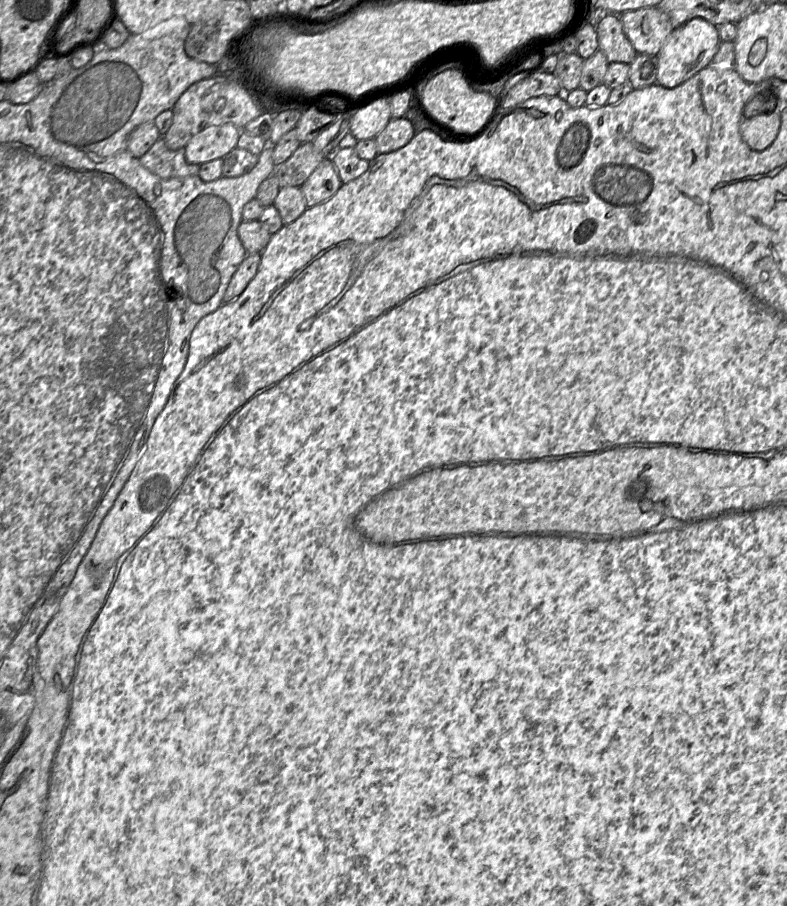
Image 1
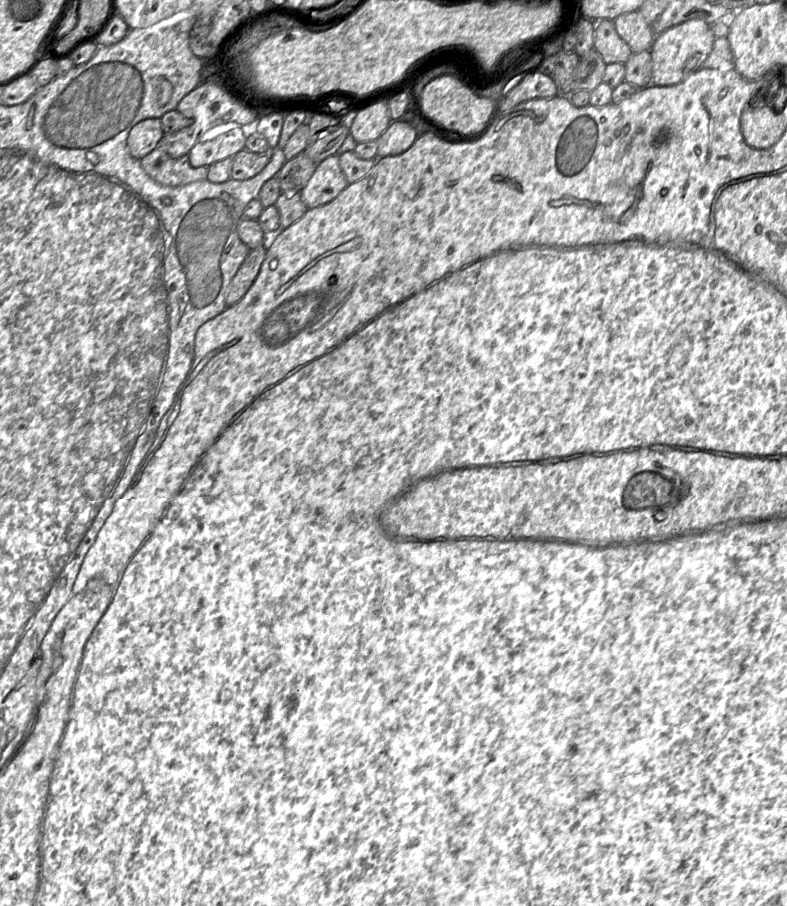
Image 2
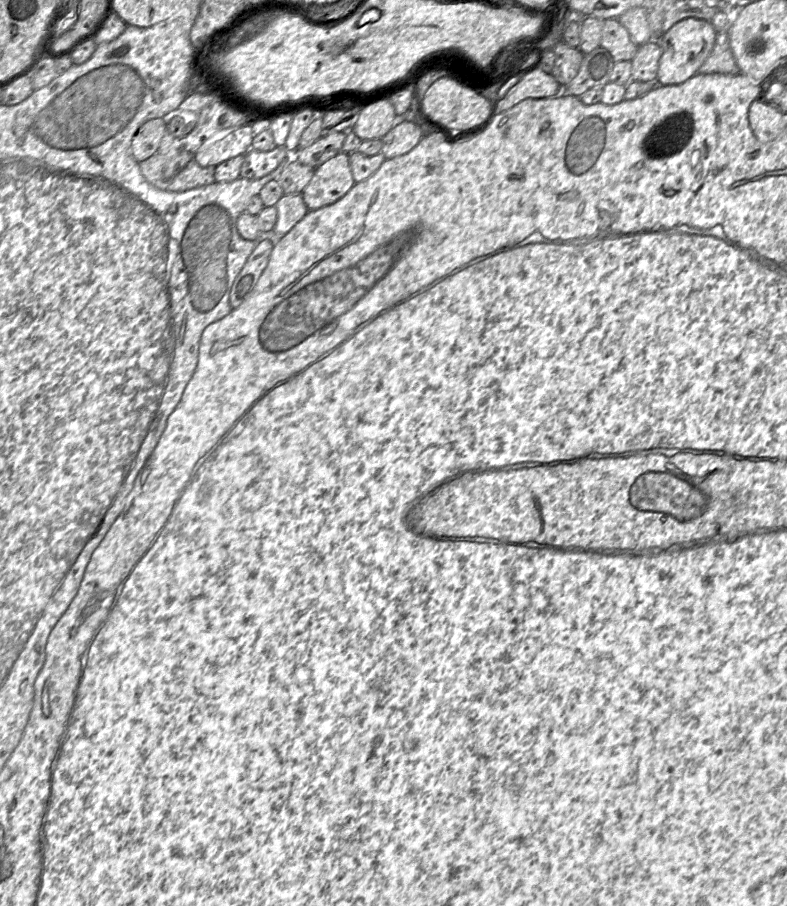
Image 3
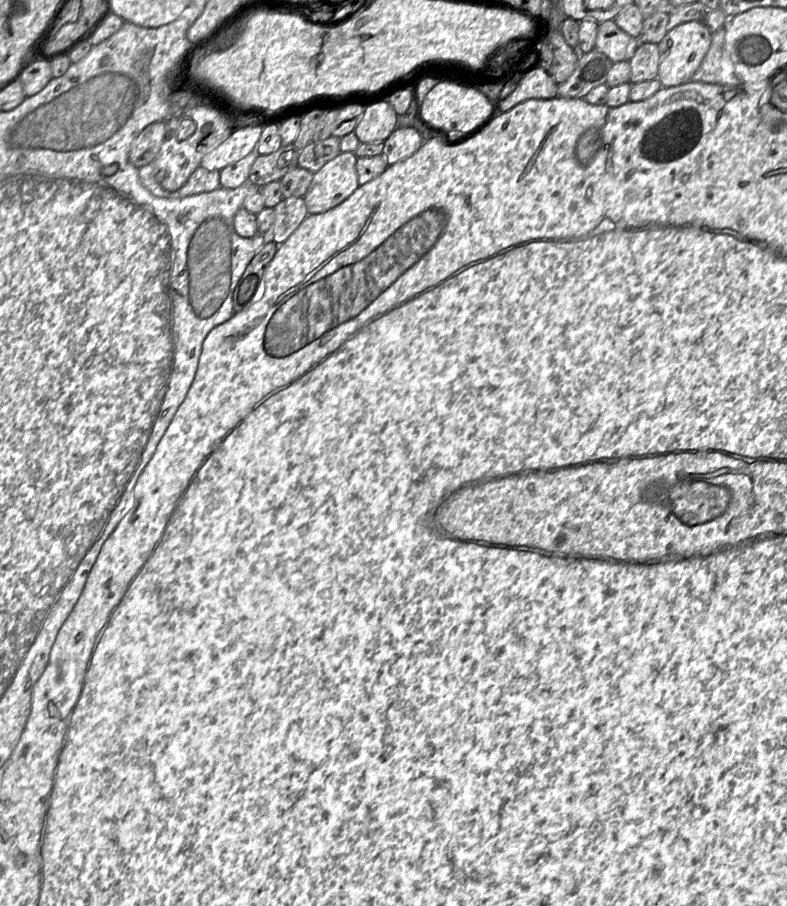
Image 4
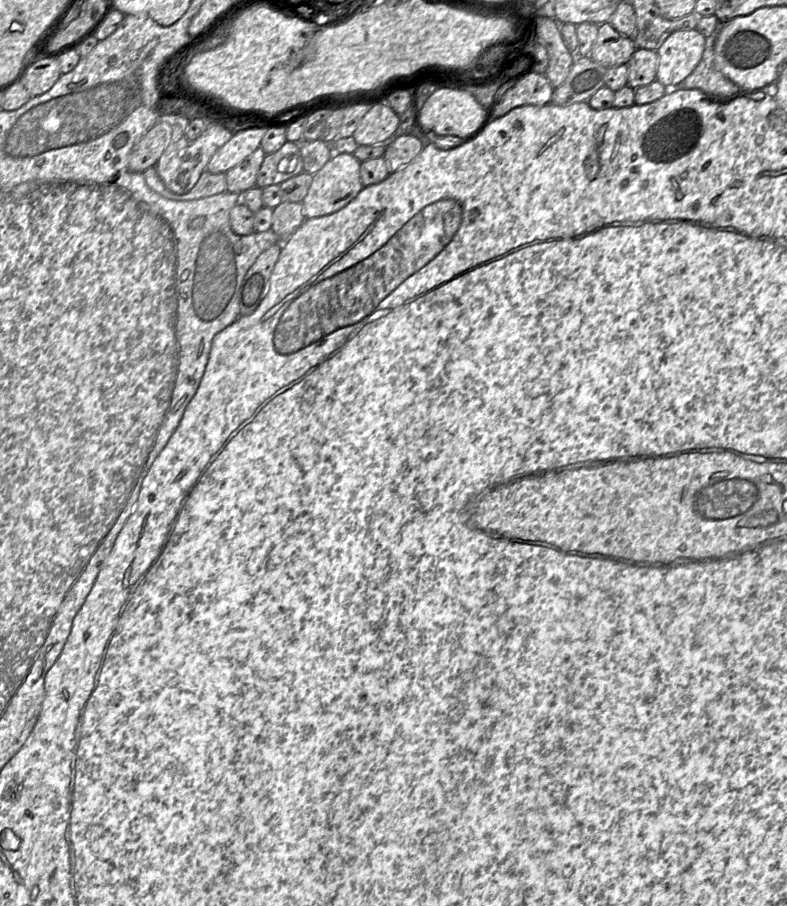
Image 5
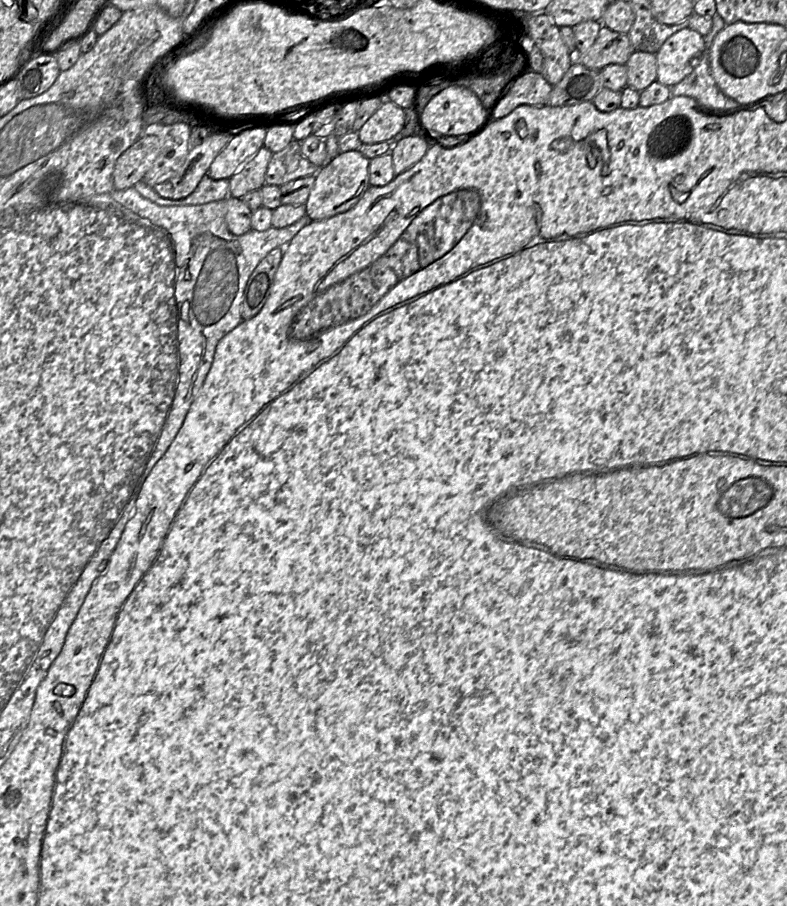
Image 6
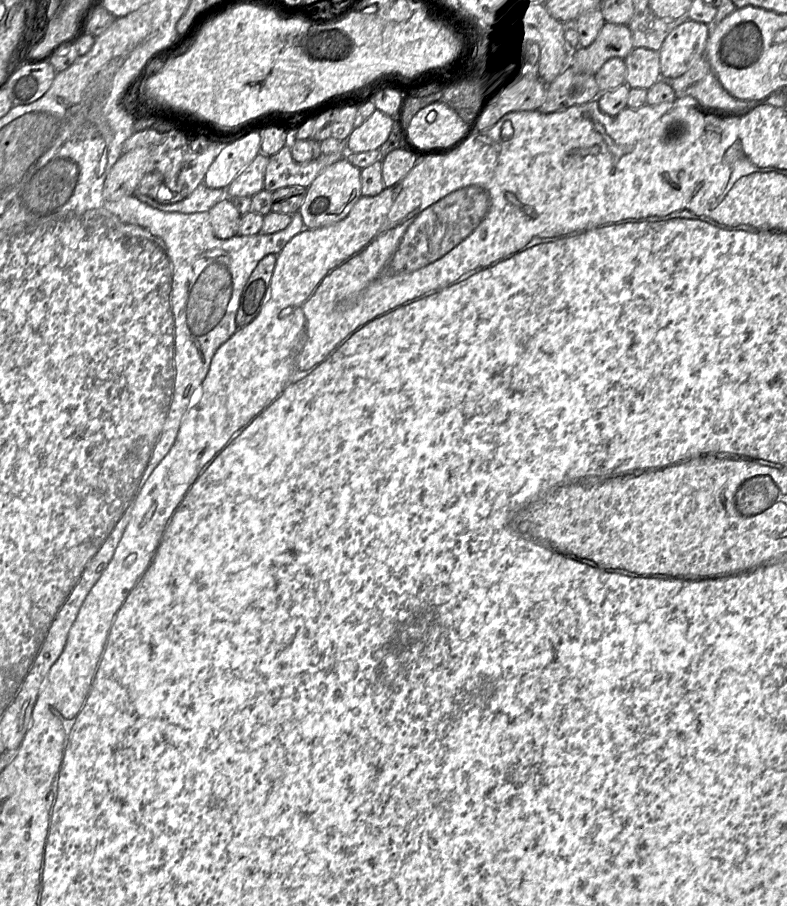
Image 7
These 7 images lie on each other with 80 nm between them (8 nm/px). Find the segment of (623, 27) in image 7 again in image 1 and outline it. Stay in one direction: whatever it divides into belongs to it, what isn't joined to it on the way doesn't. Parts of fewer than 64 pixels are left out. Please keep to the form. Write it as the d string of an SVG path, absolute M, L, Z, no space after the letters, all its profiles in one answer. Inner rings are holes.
M612 13L596 15L595 23L598 50L601 51L609 63L619 62L630 65L637 56L637 52L624 33L620 16Z

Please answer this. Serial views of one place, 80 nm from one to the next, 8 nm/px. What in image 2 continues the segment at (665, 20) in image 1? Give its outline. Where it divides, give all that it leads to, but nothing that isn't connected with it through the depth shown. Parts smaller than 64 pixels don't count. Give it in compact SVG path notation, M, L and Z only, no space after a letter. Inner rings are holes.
M640 11L622 14L613 21L617 33L633 53L652 48L656 35Z

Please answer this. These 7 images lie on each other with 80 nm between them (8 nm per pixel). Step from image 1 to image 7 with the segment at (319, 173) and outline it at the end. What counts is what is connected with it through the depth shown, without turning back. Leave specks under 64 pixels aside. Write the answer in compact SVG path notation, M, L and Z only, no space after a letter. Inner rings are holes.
M342 157L325 168L307 188L299 209L305 228L316 229L342 220L352 209L361 193L361 170Z

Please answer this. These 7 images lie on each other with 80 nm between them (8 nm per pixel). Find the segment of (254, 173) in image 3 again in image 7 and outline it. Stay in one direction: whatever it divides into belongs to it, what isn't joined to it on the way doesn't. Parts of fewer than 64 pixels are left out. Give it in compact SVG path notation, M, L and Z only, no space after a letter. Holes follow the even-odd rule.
M288 144L269 157L264 175L264 189L274 192L277 189L294 185L308 188L325 168L342 157L345 156L341 154L321 155L308 163L297 163L292 158Z

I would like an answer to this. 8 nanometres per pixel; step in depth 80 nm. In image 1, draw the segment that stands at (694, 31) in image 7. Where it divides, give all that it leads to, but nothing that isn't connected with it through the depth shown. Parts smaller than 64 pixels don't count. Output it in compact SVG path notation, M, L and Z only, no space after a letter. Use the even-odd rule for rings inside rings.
M701 17L692 18L674 29L656 55L656 83L665 88L682 84L711 63L720 42L717 26Z

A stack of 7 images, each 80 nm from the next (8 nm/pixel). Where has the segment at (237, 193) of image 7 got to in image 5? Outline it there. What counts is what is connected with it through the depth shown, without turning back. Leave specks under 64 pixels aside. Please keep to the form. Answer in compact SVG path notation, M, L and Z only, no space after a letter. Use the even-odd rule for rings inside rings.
M259 147L241 163L229 169L226 173L227 191L242 193L256 186L257 176L266 156Z

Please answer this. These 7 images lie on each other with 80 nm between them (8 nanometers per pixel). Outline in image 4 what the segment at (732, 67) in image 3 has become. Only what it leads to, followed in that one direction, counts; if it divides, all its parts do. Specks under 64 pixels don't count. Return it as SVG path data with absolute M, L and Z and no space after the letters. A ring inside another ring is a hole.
M724 28L712 34L709 50L693 74L691 81L728 86L741 84L735 77L726 56Z

